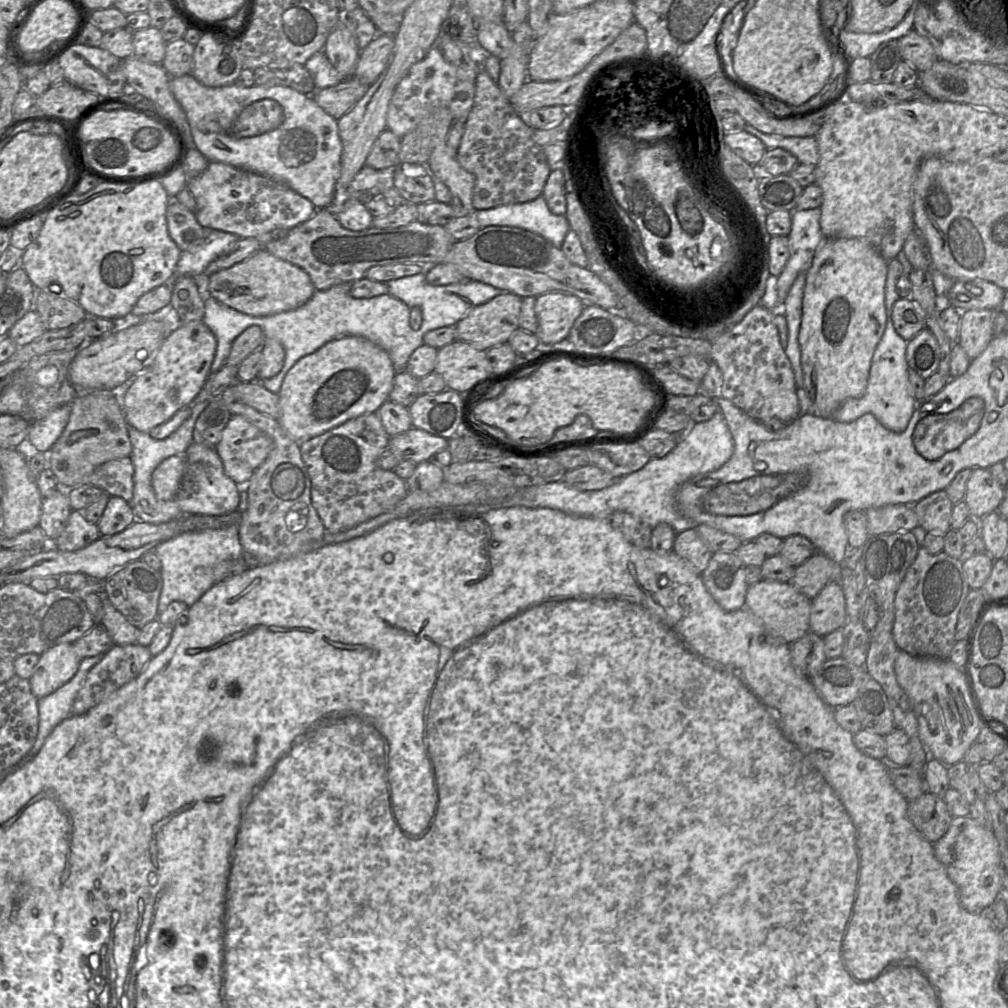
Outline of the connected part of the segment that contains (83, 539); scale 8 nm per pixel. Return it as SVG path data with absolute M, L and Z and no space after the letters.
M72 510L62 533L49 544L59 551L73 552L85 548L100 537L97 524L86 520L82 511Z

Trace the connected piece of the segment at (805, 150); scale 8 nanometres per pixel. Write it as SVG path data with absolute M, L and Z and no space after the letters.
M745 123L744 131L760 139L767 149L782 148L794 155L801 164L817 165L818 143L814 136L786 137L779 134L765 134Z

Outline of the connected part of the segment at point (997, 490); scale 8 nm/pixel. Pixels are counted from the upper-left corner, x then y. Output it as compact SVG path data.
M973 468L963 499L969 508L970 517L982 519L996 511L1004 499L1005 488L988 469Z

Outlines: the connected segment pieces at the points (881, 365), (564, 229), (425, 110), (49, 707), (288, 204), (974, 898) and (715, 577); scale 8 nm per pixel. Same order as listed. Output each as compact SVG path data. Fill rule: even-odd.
M888 269L885 285L886 328L872 357L866 391L862 397L847 399L842 403L832 419L842 423L851 423L869 413L893 432L901 433L907 428L917 405L917 399L908 379L909 366L906 361L908 341L897 334L892 321L894 303L900 298L897 292L898 278L893 269Z
M542 195L525 203L475 210L474 214L481 228L494 225L521 228L542 236L557 248L562 247L570 230L565 215L553 214Z
M435 45L421 61L411 66L397 85L387 112L387 129L403 138L421 119L438 107L447 107L453 114L454 121L465 121L474 105L475 90L475 82L461 79L456 68Z
M104 654L81 660L73 678L52 694L38 699L38 740L24 757L31 761L40 752L53 730L71 716L73 702L81 689L88 671L99 663Z
M209 161L200 175L188 180L187 189L195 198L194 213L200 225L232 233L239 238L257 238L264 246L307 221L317 211L309 199L288 185L221 162Z
M970 816L953 817L947 832L932 845L936 858L956 885L960 904L965 910L979 913L995 901L1001 886L1002 871L1005 869L993 831Z
M716 552L701 573L707 591L724 611L745 608L745 567L734 552Z

